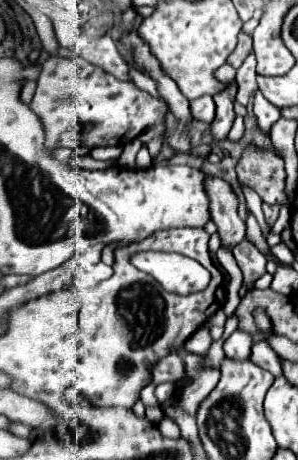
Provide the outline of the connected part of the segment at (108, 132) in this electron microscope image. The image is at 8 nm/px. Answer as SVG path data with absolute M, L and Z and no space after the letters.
M50 56L42 64L42 72L38 78L38 88L28 104L32 112L42 120L44 134L46 134L46 148L78 148L78 146L122 146L126 140L138 138L146 128L162 124L168 114L168 106L154 98L152 94L136 88L132 82L116 80L112 74L102 72L102 68L94 68L94 64L88 64L82 58L62 58L62 56Z

